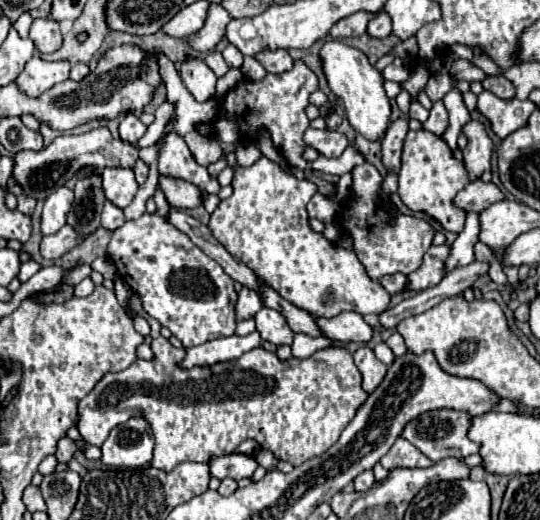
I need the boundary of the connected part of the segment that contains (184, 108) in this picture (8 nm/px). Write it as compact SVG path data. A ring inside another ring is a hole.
M154 51L152 55L160 67L162 81L164 81L166 93L168 93L168 101L174 103L174 113L164 127L162 139L166 137L166 133L178 133L180 137L184 137L186 133L190 133L190 129L194 129L196 123L200 123L200 121L210 123L212 119L216 119L218 103L214 99L204 101L204 103L194 101L194 97L190 97L190 91L186 89L186 85L182 85L176 65L162 51Z

